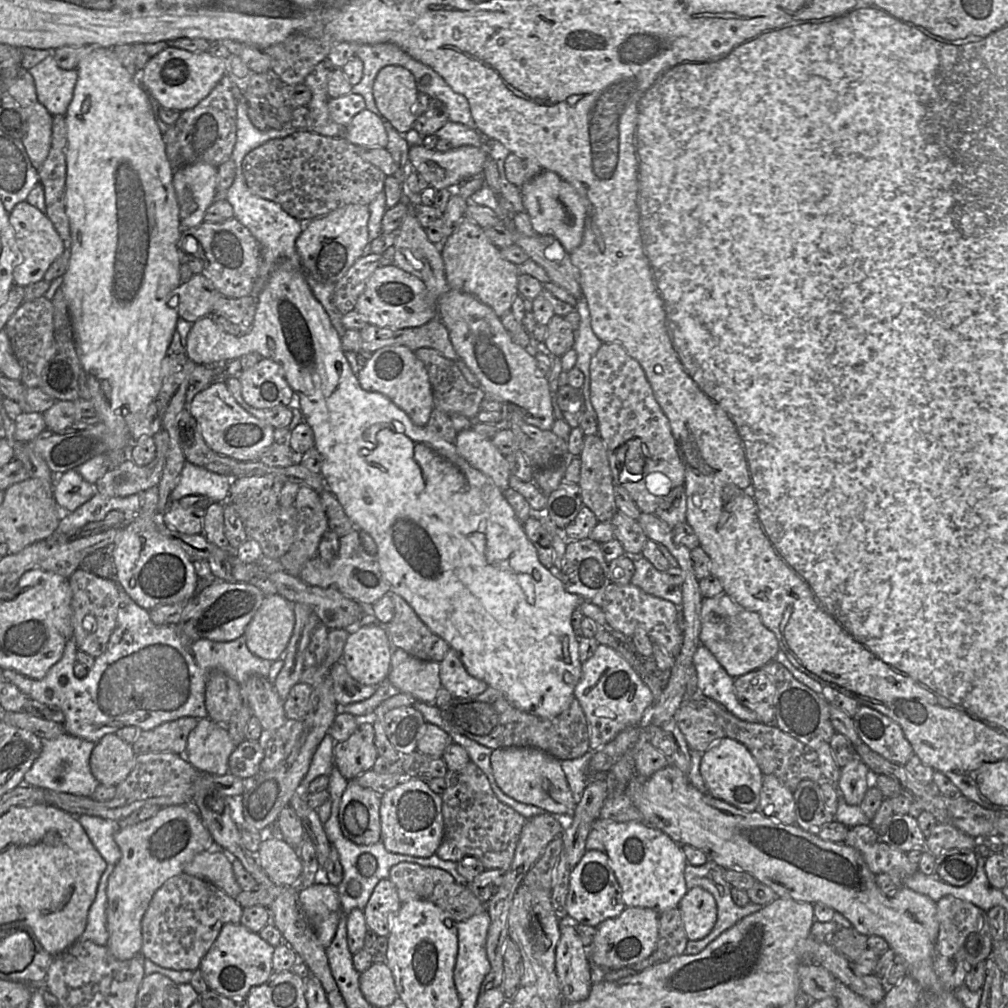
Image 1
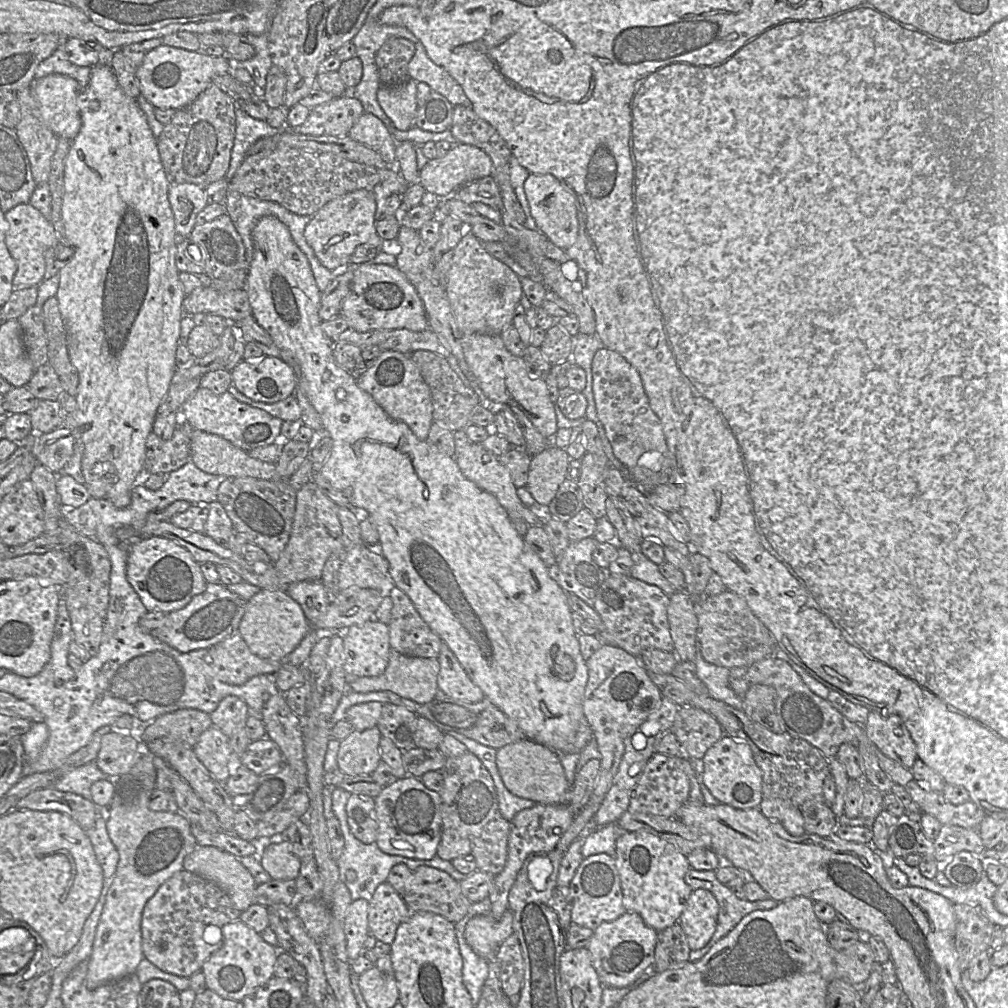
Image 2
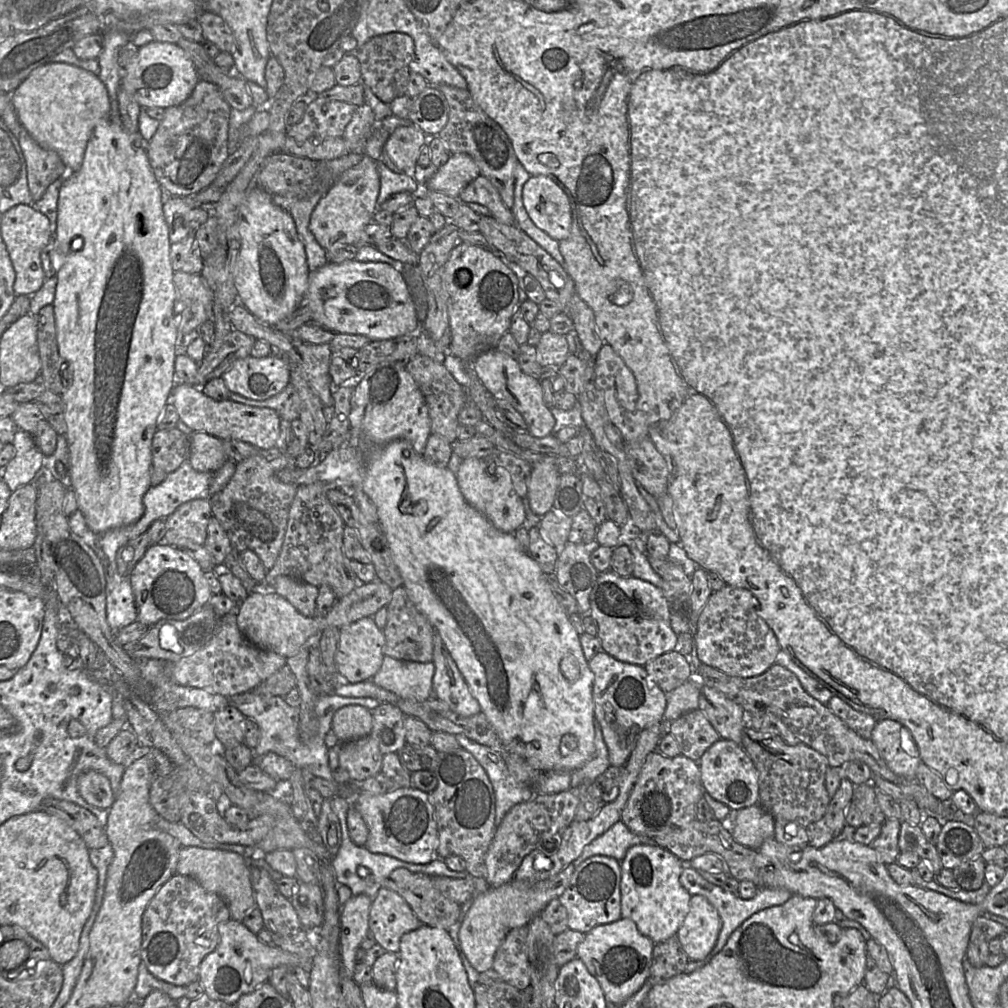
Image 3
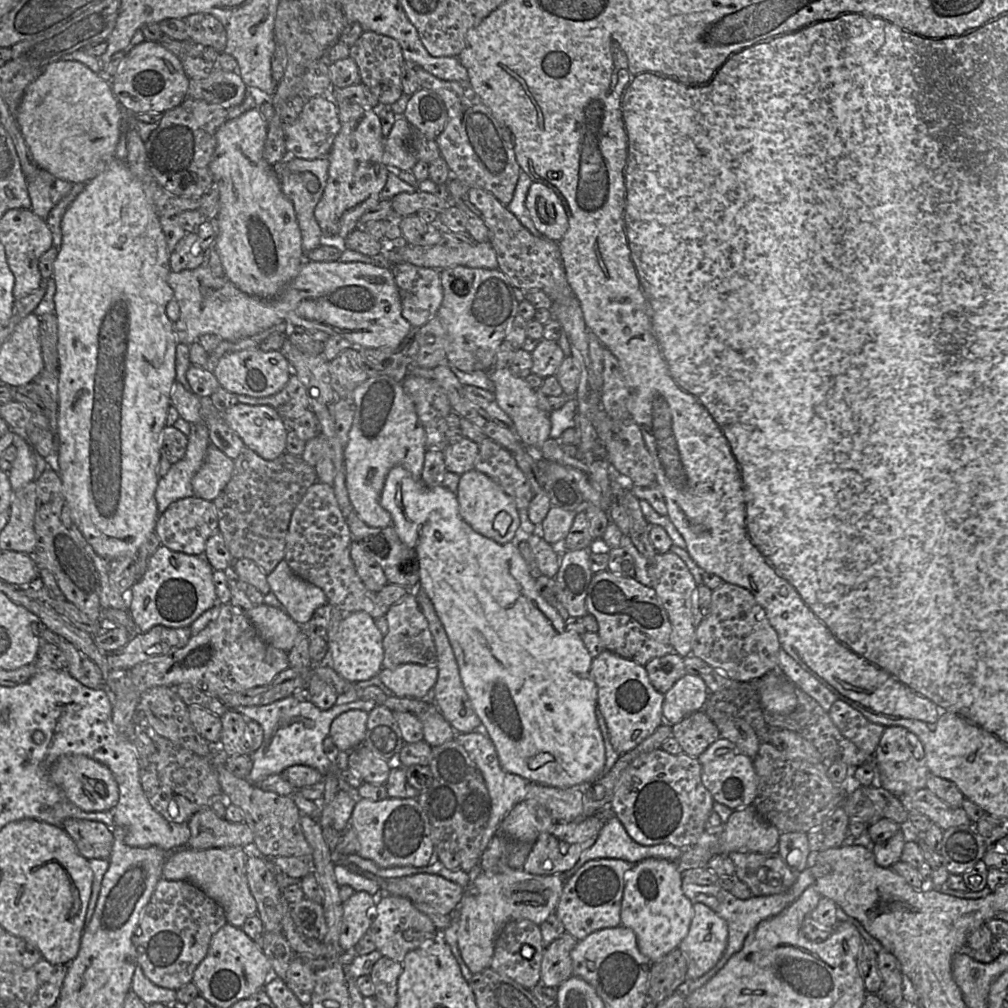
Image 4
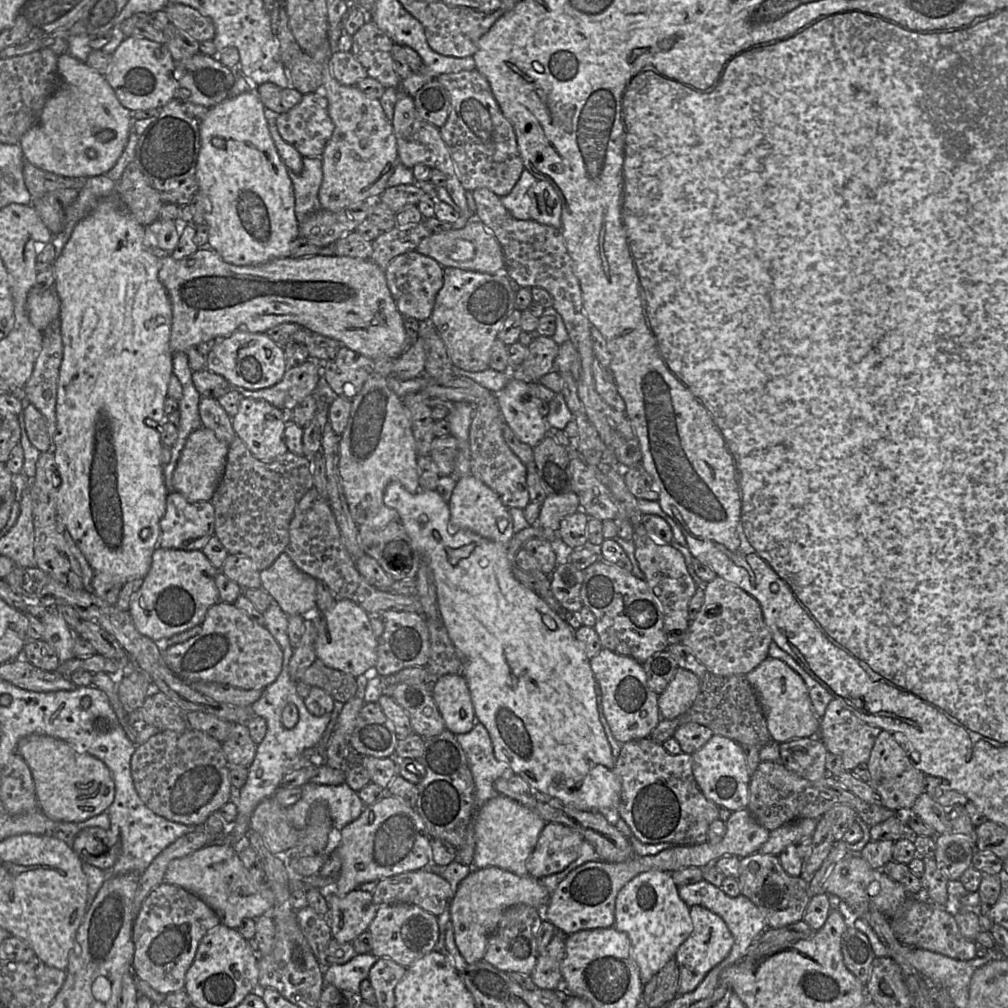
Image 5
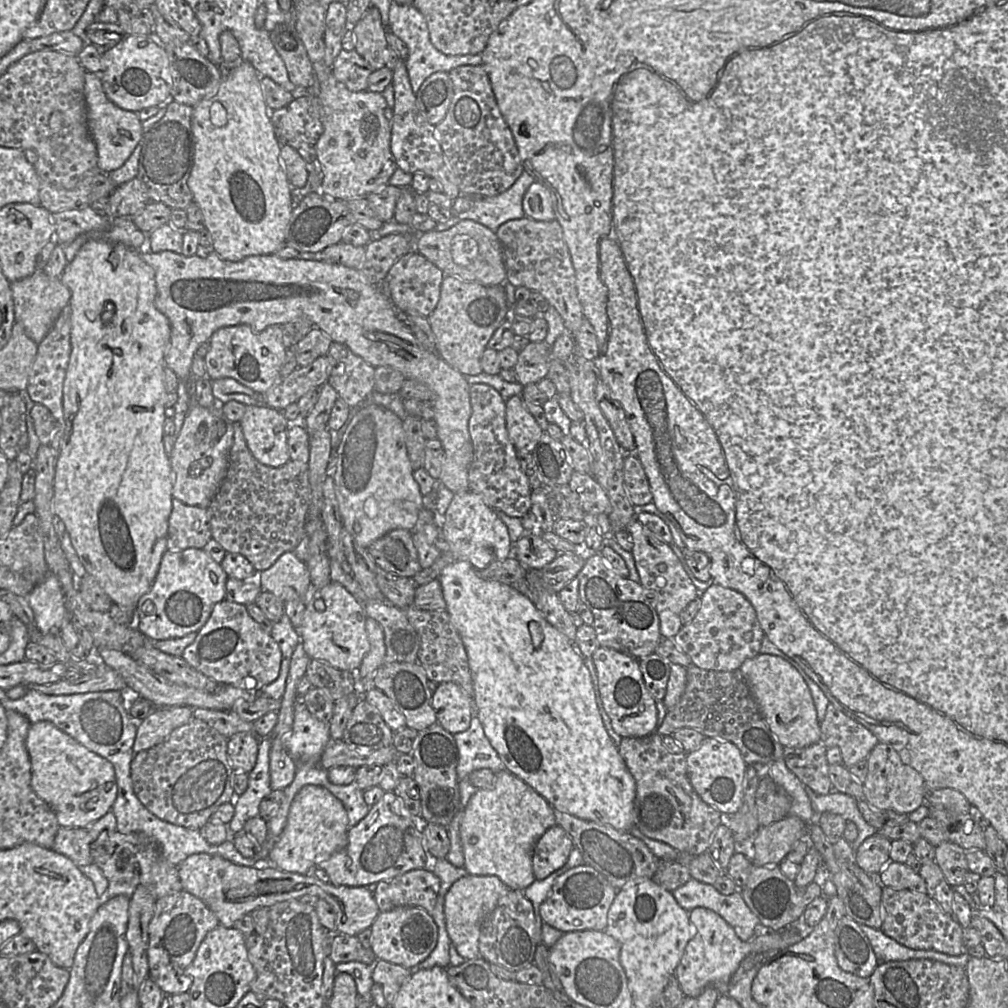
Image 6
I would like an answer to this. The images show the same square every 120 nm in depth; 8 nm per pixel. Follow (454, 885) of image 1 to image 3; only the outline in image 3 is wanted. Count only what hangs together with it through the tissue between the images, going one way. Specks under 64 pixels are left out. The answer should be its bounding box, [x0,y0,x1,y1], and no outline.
[381,868,461,930]

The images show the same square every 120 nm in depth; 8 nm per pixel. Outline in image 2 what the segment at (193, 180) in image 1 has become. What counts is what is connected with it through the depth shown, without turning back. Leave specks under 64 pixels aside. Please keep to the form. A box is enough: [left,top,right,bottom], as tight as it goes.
[168,183,208,236]

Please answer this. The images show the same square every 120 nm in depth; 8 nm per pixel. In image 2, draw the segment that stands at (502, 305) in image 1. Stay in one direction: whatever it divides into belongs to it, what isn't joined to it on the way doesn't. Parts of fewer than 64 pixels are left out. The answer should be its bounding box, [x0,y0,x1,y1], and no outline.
[446,230,521,335]

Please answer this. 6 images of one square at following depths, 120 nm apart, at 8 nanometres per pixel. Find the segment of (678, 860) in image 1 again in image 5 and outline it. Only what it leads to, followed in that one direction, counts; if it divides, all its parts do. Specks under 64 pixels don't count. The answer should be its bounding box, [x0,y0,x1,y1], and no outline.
[613,870,693,985]

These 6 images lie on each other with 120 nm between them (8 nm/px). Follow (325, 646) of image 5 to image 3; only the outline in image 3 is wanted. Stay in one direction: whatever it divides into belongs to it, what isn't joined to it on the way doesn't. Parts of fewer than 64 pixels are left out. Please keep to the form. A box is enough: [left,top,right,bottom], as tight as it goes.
[335,617,385,682]

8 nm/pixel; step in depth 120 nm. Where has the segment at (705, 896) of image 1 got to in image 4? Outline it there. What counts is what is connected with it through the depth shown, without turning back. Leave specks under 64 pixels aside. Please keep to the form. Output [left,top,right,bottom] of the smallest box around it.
[679,903,728,984]

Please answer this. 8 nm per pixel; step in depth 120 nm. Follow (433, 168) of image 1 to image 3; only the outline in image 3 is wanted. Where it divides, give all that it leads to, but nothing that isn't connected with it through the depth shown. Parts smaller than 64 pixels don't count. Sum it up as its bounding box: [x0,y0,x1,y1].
[425,154,479,198]

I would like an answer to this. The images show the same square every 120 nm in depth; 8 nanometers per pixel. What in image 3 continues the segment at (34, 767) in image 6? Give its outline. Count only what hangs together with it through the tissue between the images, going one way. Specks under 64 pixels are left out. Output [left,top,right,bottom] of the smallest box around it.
[77,770,114,810]

